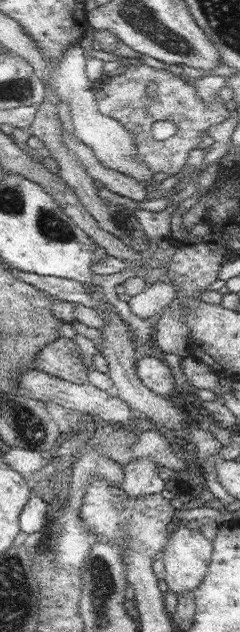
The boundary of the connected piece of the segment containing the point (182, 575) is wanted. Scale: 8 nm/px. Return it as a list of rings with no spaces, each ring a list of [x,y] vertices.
[[[186,523],[176,524],[170,528],[168,542],[164,546],[163,562],[165,566],[165,582],[168,590],[175,592],[177,596],[183,592],[191,592],[199,588],[203,580],[207,577],[210,568],[210,560],[214,546],[203,533],[190,529]]]

